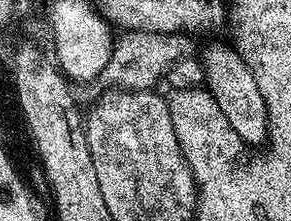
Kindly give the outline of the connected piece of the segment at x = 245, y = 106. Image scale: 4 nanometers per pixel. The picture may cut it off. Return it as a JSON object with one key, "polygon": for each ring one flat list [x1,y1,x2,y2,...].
{"polygon":[[220,40,205,46,202,63,206,90,212,95,214,102,218,102,220,112,226,114,226,122,230,122,238,138,242,138,245,144,263,145,268,138,266,98,262,90,258,90,258,82,254,79,254,74,250,74,250,66,246,66,231,43,223,44]]}

